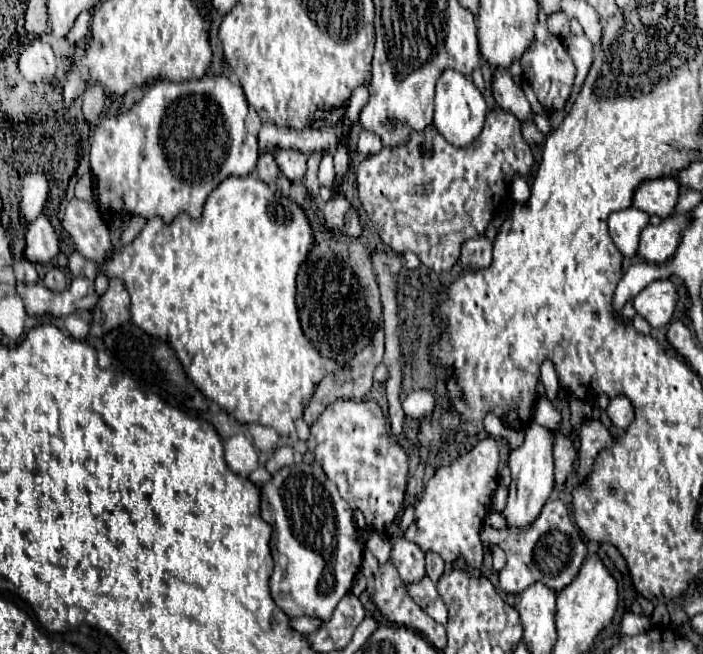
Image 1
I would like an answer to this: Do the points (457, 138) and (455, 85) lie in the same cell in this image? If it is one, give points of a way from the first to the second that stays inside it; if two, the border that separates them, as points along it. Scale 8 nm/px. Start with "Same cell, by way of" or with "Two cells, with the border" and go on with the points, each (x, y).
Same cell, by way of (454, 112)

